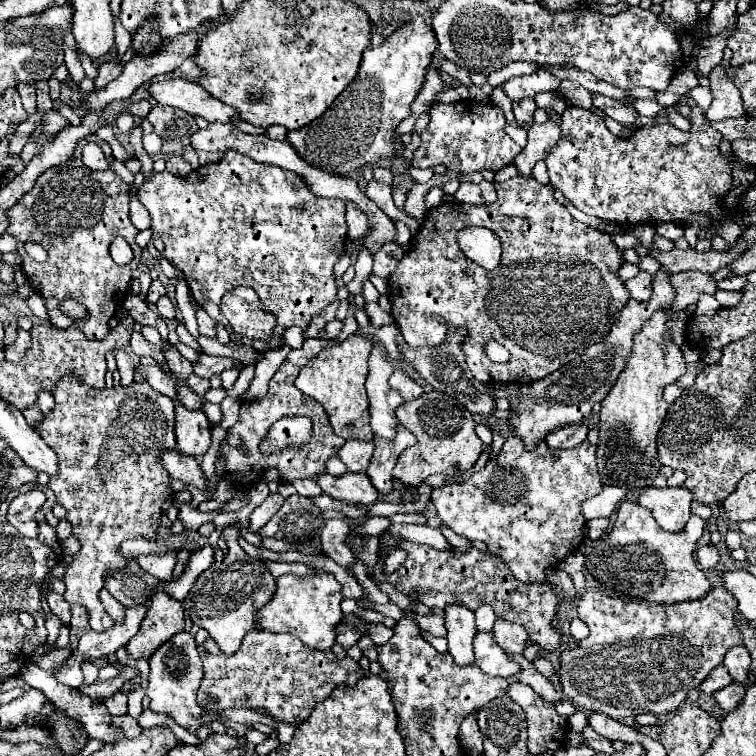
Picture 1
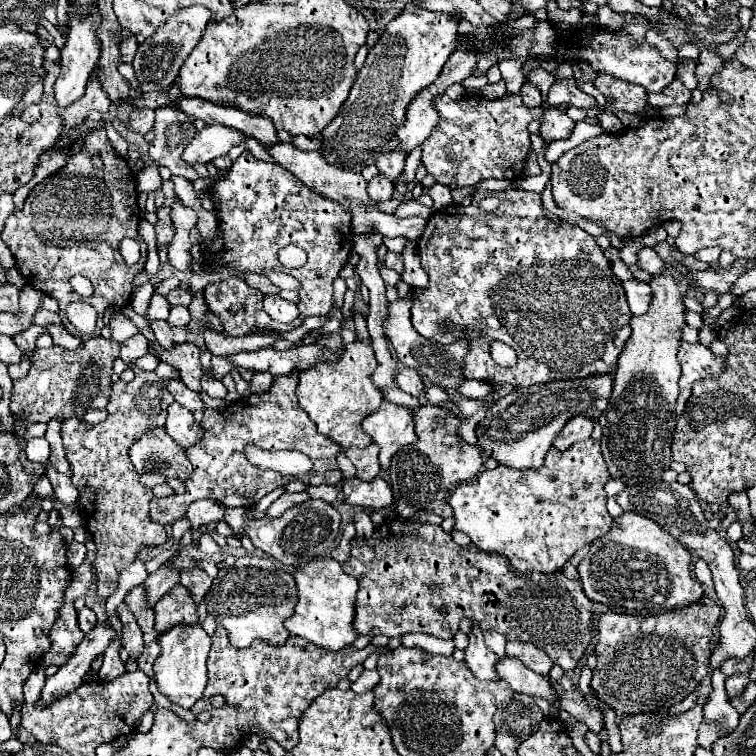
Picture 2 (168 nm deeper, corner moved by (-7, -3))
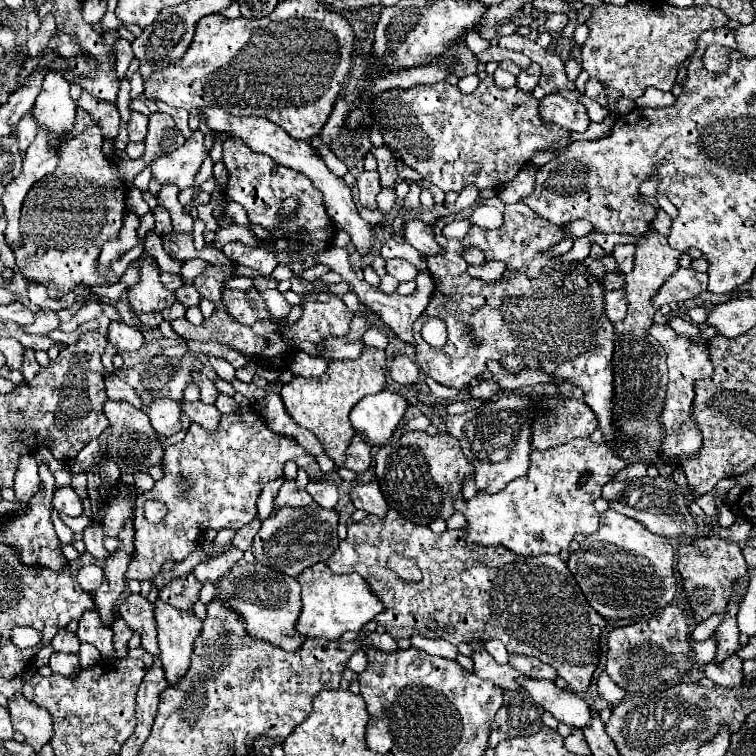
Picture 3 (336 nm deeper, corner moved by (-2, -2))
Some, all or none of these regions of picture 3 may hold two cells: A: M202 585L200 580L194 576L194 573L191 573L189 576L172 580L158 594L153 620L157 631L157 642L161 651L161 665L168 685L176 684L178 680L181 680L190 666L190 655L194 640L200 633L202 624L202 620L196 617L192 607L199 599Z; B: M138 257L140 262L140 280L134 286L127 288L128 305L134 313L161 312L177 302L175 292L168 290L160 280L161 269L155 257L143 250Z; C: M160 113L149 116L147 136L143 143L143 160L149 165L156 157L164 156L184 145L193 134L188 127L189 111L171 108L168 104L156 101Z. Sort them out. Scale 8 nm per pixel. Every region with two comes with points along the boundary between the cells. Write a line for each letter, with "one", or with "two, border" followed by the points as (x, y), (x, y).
A: two, border (158, 599), (164, 600), (178, 608), (191, 609)
B: one
C: two, border (160, 113), (167, 113), (173, 119), (177, 129), (187, 138)

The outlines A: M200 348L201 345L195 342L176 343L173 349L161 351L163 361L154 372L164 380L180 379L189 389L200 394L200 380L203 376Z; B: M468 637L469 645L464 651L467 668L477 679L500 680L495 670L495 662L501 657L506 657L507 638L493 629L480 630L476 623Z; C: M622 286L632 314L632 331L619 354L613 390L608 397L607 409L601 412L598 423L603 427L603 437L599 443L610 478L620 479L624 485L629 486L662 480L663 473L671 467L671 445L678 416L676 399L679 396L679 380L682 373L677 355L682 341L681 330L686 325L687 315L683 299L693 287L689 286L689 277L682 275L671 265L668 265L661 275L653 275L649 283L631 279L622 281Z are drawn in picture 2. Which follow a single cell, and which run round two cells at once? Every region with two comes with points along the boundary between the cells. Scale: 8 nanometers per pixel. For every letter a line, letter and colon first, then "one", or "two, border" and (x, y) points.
A: two, border (162, 361), (168, 362), (180, 372), (180, 380)
B: two, border (482, 630), (484, 642), (499, 658)
C: two, border (649, 283), (652, 296), (646, 313), (632, 316)

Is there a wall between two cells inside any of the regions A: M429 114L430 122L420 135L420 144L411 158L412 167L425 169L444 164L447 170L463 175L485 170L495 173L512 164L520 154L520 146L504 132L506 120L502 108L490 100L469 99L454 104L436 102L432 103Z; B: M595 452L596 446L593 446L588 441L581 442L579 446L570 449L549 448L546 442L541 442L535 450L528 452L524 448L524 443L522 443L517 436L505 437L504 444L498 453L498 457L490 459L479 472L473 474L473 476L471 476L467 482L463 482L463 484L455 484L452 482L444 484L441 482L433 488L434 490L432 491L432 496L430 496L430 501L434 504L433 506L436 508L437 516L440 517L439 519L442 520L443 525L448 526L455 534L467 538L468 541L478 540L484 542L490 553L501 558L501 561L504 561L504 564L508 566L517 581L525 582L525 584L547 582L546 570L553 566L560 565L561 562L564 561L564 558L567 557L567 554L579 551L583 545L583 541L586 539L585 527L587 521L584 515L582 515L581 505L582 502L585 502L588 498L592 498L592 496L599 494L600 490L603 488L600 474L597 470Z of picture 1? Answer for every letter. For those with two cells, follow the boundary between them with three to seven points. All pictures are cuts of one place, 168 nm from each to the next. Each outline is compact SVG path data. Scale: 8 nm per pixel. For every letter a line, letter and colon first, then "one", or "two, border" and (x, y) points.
A: one
B: one

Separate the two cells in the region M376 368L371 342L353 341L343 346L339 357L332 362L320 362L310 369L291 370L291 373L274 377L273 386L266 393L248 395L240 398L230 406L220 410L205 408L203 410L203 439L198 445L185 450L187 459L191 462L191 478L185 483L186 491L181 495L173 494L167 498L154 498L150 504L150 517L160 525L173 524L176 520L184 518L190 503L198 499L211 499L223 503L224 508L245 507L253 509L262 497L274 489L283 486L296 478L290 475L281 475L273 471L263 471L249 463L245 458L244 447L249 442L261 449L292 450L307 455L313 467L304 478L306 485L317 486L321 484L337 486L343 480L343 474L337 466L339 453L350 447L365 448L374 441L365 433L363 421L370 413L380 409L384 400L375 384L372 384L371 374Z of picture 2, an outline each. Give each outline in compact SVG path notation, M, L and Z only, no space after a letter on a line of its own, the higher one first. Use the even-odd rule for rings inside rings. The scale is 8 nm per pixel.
M353 341L343 346L339 353L339 357L332 362L320 362L310 369L300 370L299 383L296 389L296 397L304 412L310 417L315 425L317 425L318 433L325 435L336 441L344 449L350 447L365 448L374 441L365 433L363 429L363 421L370 413L374 413L380 409L384 400L383 394L379 392L375 384L372 384L371 374L376 368L376 360L374 357L371 342Z
M299 369L291 373L274 377L273 386L266 393L248 395L240 398L230 406L220 410L205 408L203 410L203 439L198 445L185 450L191 462L191 478L185 483L186 491L181 495L173 494L167 498L154 498L150 504L150 517L160 525L173 524L184 518L190 503L198 499L211 499L223 503L224 508L245 507L253 509L262 497L274 489L296 478L281 475L273 471L263 471L249 463L245 458L244 447L249 442L261 449L292 450L307 455L313 467L304 478L306 485L321 484L337 486L343 480L343 474L337 466L339 453L344 448L331 438L318 433L317 425L304 412L296 397L299 383Z

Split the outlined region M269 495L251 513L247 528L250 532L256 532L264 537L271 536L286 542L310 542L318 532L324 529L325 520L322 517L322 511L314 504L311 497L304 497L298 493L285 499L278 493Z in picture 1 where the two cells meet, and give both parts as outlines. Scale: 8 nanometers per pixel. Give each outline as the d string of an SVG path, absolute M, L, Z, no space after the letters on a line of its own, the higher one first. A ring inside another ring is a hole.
M278 493L269 494L268 498L264 500L255 510L251 513L249 527L247 530L250 532L258 532L261 530L270 518L274 517L274 514L280 510L285 499Z
M294 494L257 533L286 542L310 542L324 529L322 511L311 497Z

